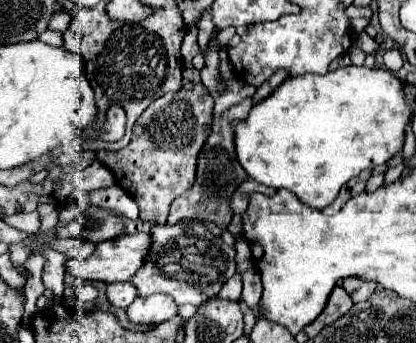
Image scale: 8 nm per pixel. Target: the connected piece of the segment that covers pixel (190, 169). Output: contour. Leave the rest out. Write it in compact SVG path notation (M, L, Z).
M197 83L195 89L165 93L153 101L133 127L131 143L121 151L97 151L97 159L105 163L117 181L139 205L141 221L165 223L175 197L185 193L195 181L195 163L205 137L209 137L213 121L213 97Z

